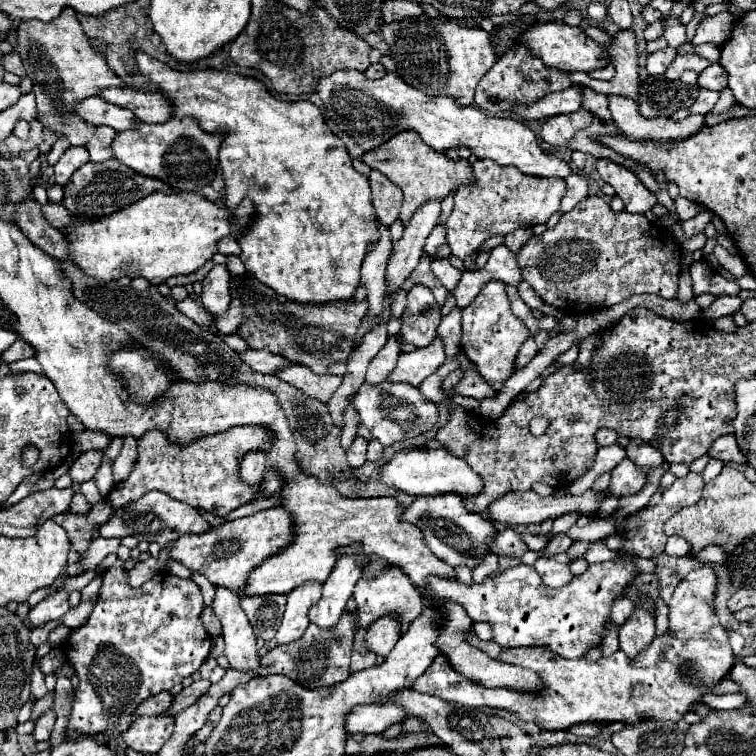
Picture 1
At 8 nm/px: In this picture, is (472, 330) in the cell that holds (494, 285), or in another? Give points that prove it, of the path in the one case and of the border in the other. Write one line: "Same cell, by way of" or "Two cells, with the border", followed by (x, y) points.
Same cell, by way of (473, 330)

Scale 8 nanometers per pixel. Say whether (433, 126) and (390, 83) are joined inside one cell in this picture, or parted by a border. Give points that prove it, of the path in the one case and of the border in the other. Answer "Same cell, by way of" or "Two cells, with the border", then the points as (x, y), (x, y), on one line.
Same cell, by way of (411, 107)

